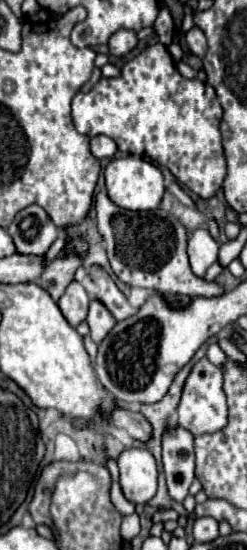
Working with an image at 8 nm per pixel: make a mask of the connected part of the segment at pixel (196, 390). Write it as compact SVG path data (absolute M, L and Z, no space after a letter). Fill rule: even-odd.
M202 358L198 360L188 378L186 378L186 384L182 388L182 398L180 398L180 404L176 408L176 422L178 426L190 430L194 436L200 436L200 434L206 434L206 432L218 432L222 430L226 424L228 424L228 404L226 404L226 394L222 390L222 370L218 366L214 366L208 358Z

